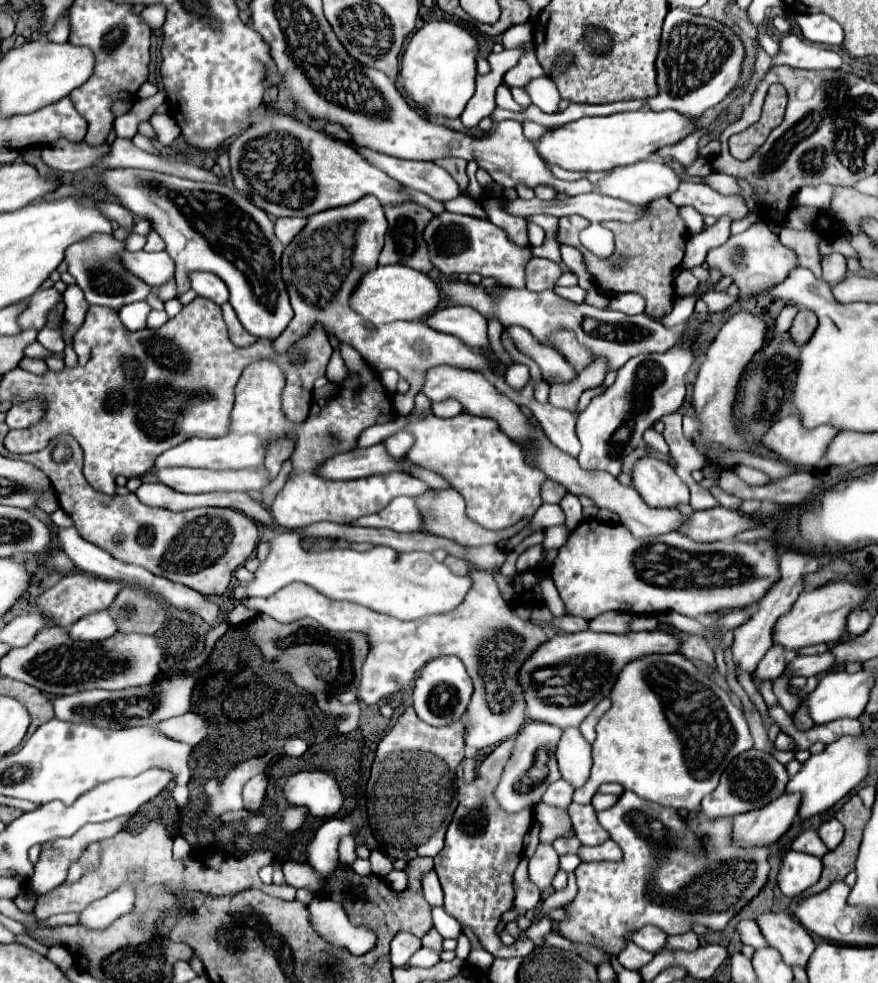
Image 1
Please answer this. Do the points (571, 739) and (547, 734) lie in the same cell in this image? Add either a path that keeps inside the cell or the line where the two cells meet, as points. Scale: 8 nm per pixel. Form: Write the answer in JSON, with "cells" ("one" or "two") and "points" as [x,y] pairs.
{"cells":"two","points":[[561,779],[561,773],[559,773],[559,766],[556,758],[556,750],[560,738],[562,737],[563,731]]}

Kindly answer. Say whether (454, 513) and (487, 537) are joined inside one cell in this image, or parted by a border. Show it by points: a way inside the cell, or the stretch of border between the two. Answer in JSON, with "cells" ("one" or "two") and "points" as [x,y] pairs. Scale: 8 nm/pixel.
{"cells":"one","points":[[467,531]]}

